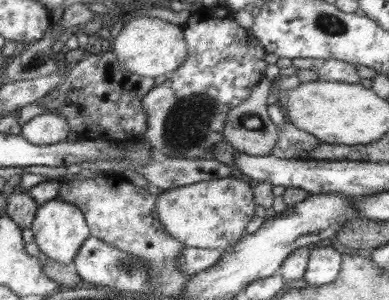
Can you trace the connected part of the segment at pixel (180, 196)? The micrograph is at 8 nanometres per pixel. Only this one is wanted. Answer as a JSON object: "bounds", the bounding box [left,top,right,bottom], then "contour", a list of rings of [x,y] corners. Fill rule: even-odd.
{"bounds":[155,175,256,251],"contour":[[[226,175],[161,191],[155,210],[167,232],[184,245],[225,251],[243,239],[244,229],[256,211],[254,200],[252,187],[246,183],[246,179]]]}

